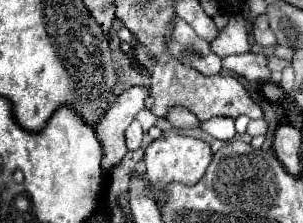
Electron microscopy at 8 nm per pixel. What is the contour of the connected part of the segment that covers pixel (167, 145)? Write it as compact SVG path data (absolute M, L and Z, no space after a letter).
M165 132L159 140L151 142L145 150L145 164L147 164L147 178L153 186L165 186L169 182L183 182L195 184L207 170L211 162L211 148L207 142L181 136L177 132Z

